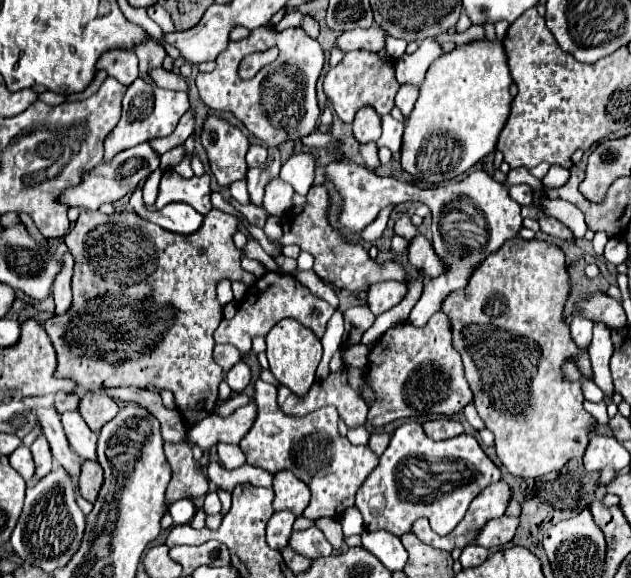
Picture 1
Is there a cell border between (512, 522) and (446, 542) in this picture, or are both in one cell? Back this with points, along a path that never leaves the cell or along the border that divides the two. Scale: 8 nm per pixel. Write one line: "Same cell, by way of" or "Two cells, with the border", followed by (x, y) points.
Two cells, with the border (473, 543), (487, 521), (502, 517), (505, 514)

